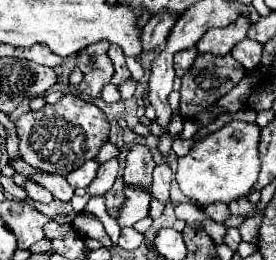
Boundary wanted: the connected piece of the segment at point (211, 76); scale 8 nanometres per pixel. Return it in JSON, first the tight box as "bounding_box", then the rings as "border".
{"bounding_box":[180,54,244,118],"border":[[[200,54],[196,56],[192,68],[184,74],[182,78],[182,88],[180,88],[180,114],[184,118],[192,118],[198,110],[204,110],[206,106],[212,106],[214,102],[218,102],[224,94],[228,94],[244,76],[244,66],[238,64],[230,54],[222,56],[222,58],[214,58],[212,54]]]}

